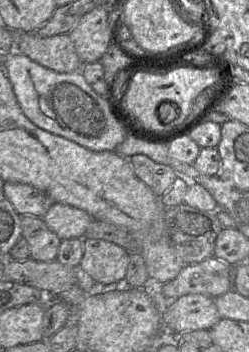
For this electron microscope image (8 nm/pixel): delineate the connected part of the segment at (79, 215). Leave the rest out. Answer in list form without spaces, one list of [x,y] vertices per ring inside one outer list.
[[[54,203],[42,219],[61,241],[83,239],[93,221],[87,212],[62,203]]]

